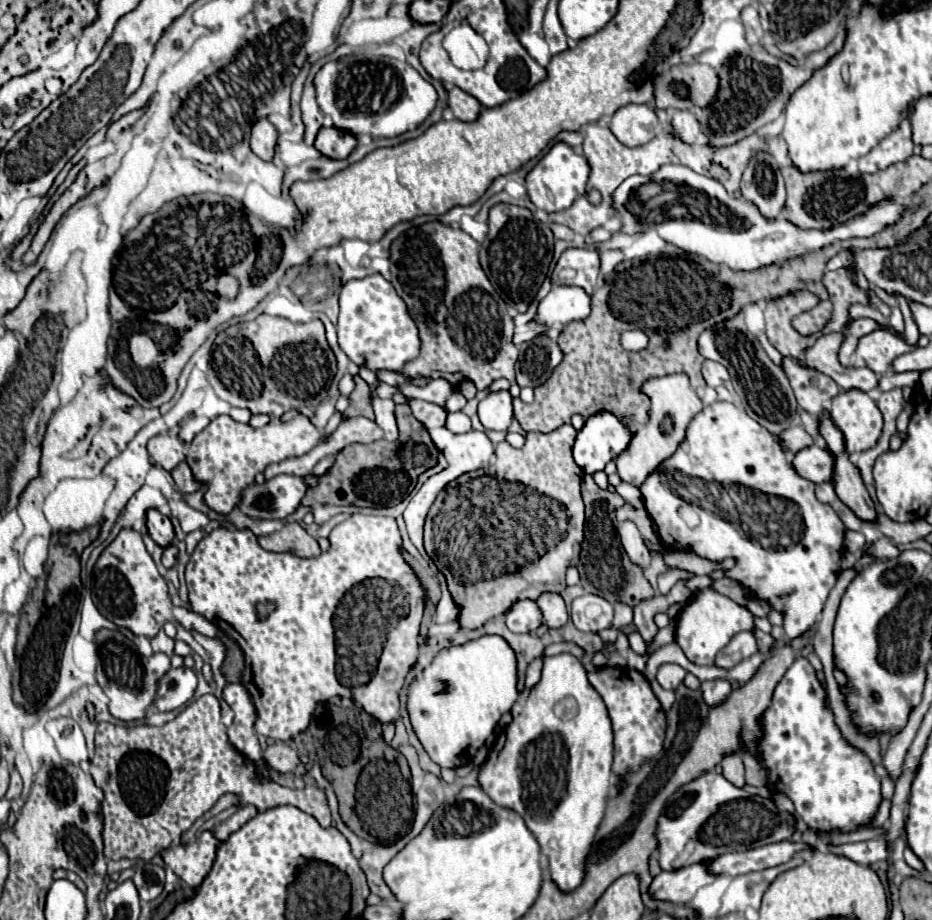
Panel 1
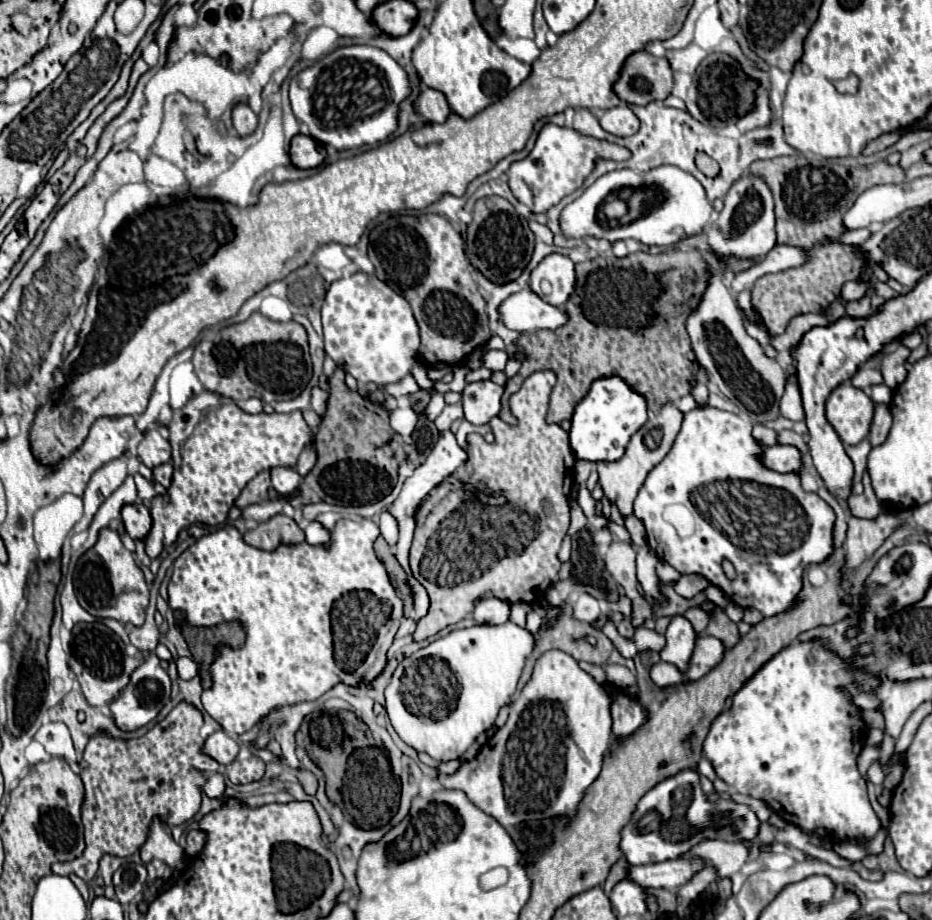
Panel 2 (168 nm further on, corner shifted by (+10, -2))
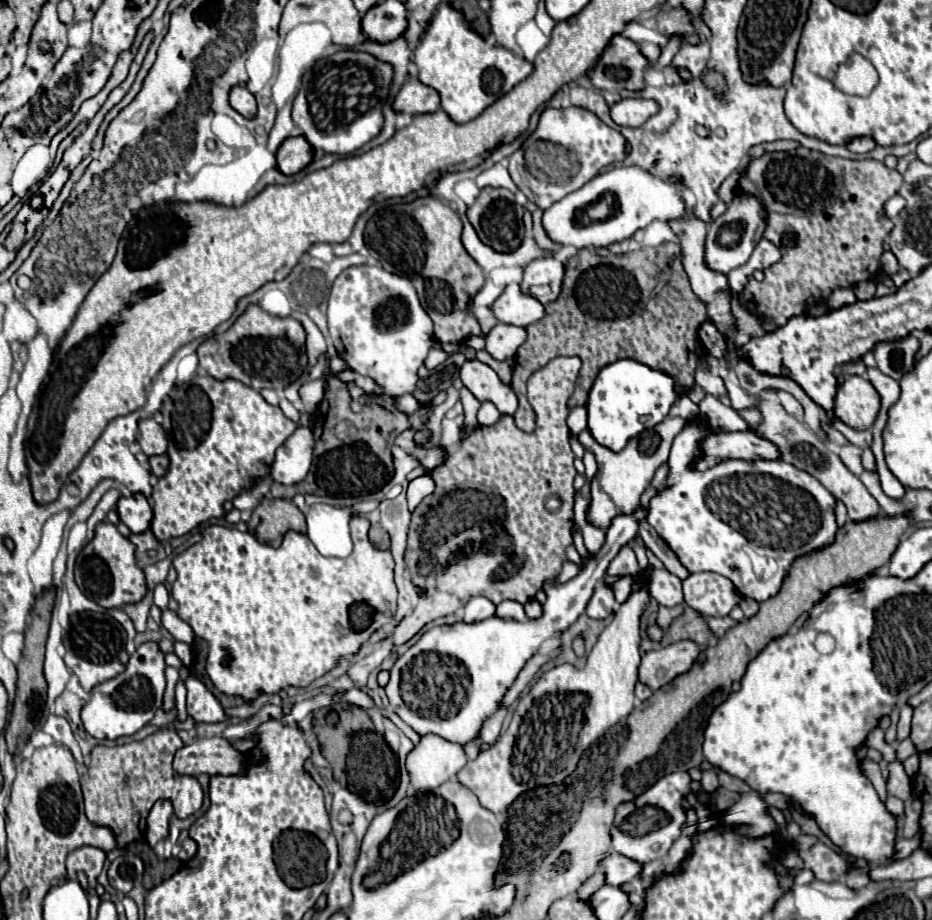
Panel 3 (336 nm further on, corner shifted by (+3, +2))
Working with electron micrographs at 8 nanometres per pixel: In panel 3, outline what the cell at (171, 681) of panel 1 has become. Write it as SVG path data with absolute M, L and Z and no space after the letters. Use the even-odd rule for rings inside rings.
M147 641L131 655L125 671L115 679L109 679L97 685L91 693L91 699L81 711L83 725L87 733L97 739L117 739L123 735L133 735L143 729L155 717L155 711L163 705L165 693L165 653L157 643Z

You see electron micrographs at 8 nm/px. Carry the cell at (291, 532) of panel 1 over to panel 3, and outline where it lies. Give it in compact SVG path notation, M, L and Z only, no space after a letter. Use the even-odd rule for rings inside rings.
M265 499L259 507L253 511L249 521L249 531L259 543L279 547L287 531L305 533L305 517L293 503L283 499ZM259 507L263 507L261 513Z

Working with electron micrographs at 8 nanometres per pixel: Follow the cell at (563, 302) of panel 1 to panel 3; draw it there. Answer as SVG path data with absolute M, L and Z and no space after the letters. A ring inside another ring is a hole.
M511 283L493 303L493 313L503 323L527 327L545 317L545 305L535 297L523 293L519 283Z

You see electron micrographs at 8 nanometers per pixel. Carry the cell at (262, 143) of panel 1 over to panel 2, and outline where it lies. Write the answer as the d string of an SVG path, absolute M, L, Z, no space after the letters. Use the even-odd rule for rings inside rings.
M238 103L232 109L232 123L238 135L250 135L258 127L258 117L246 103Z

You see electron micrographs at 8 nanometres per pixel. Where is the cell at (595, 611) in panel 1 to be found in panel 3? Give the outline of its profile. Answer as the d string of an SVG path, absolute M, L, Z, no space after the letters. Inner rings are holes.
M599 583L593 591L593 597L587 603L587 615L593 619L607 619L617 607L619 605L613 597L613 591L609 587L605 587L603 583Z

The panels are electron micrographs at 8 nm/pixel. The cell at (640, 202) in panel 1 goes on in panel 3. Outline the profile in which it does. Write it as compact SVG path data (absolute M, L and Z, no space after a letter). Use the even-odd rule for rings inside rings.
M615 167L599 173L579 191L553 203L543 213L543 227L547 235L561 245L607 247L611 243L629 239L635 231L645 229L653 221L669 223L687 217L687 205L679 191L681 179L655 177L641 167Z

